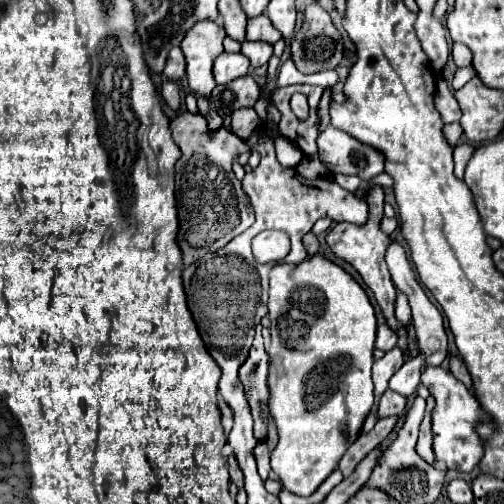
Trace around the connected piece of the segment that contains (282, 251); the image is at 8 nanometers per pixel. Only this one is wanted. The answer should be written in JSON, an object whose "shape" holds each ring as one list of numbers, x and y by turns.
{"shape":[[261,232,255,238,253,248,253,254,255,258,259,258,261,264,279,262,289,254,289,236,285,232]]}

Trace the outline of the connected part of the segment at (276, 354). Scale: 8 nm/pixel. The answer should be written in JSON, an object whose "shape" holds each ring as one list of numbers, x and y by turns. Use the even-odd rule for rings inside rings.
{"shape":[[323,256,307,258,301,264,277,264,269,274,267,306,271,314,267,410,279,432,279,442,271,452,271,470,289,492,311,496,357,440,373,408,371,366,377,332,375,310,365,290,341,266]]}

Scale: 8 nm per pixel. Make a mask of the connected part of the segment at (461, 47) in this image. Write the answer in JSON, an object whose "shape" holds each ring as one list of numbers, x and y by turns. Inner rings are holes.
{"shape":[[453,44,451,48,451,56,455,60,457,66,469,66,471,64,471,50,465,44]]}

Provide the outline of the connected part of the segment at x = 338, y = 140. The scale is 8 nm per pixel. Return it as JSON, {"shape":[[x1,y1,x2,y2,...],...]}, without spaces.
{"shape":[[327,126,319,134,317,146,319,160,333,174,357,174,361,180,367,182,369,178,383,172,385,160,381,160,381,152,353,140,349,134,333,126]]}

